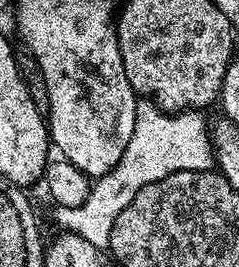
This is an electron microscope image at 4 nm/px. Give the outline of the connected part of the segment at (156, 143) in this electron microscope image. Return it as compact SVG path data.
M140 99L135 105L133 138L129 138L129 146L125 146L125 154L121 154L121 162L117 162L113 170L109 170L104 176L94 181L89 198L85 198L81 206L54 209L55 220L60 224L60 229L63 232L71 232L74 236L85 238L85 242L93 242L93 246L97 246L100 250L106 249L111 243L113 222L117 222L117 216L121 214L121 210L125 210L129 202L133 202L133 198L145 186L181 170L208 171L215 164L215 149L211 147L209 124L208 121L203 121L203 116L204 113L199 110L174 114L163 112L152 100Z

